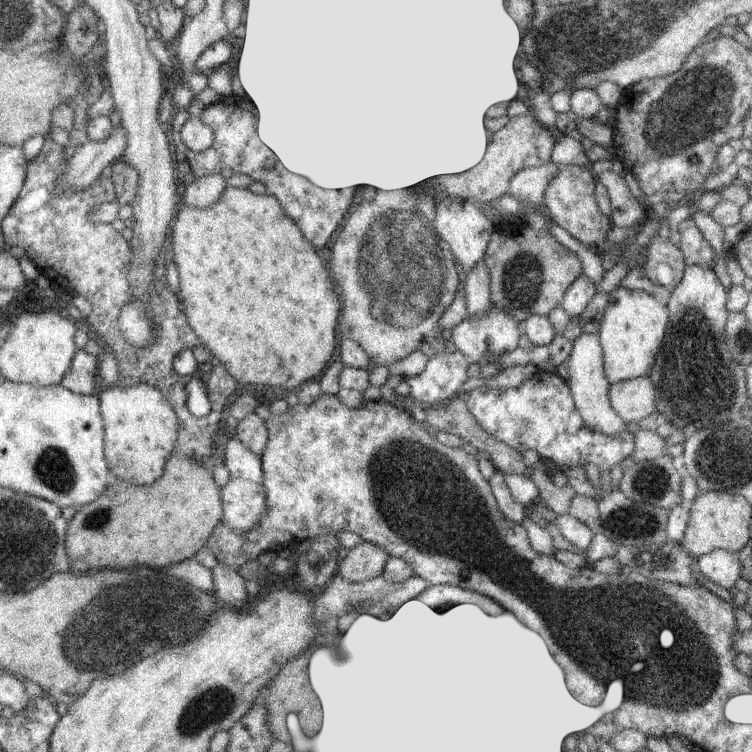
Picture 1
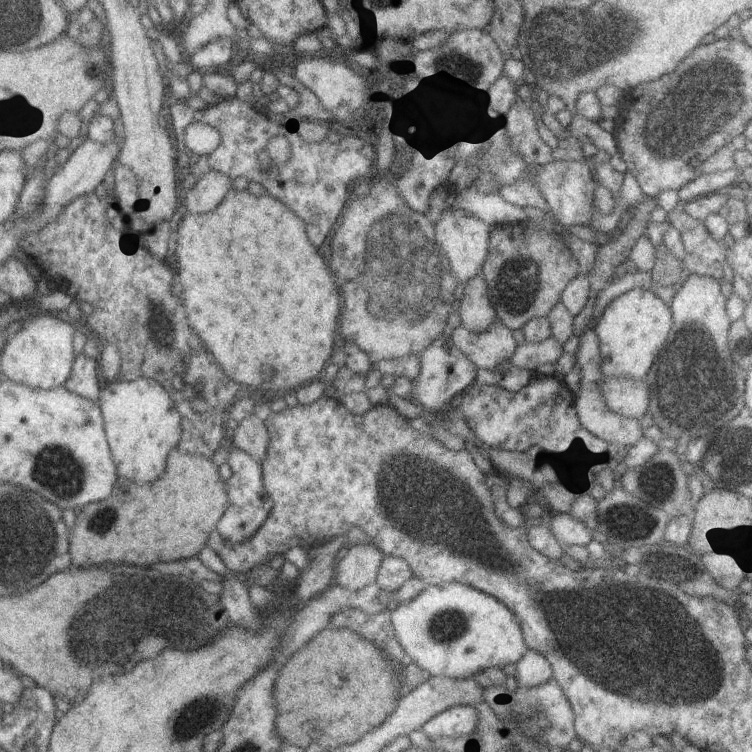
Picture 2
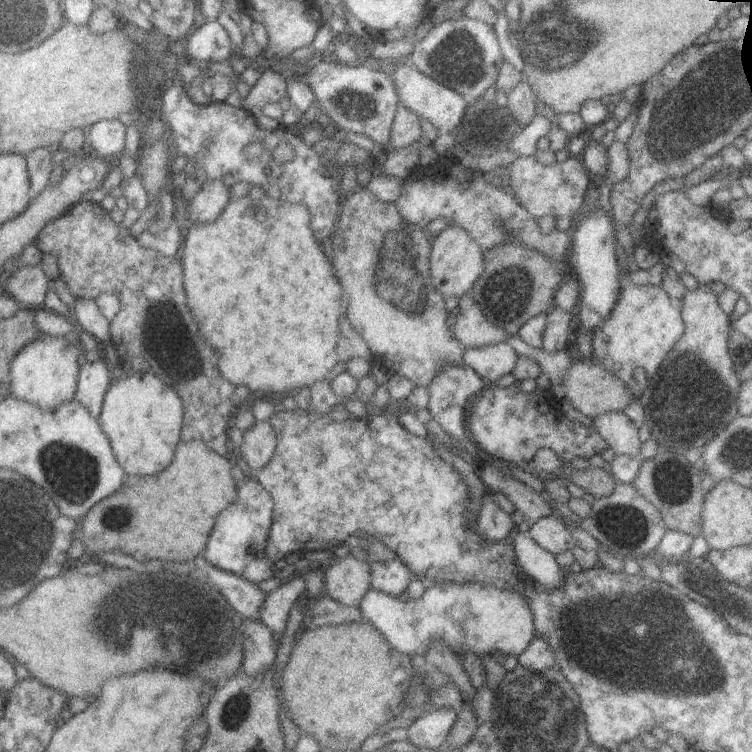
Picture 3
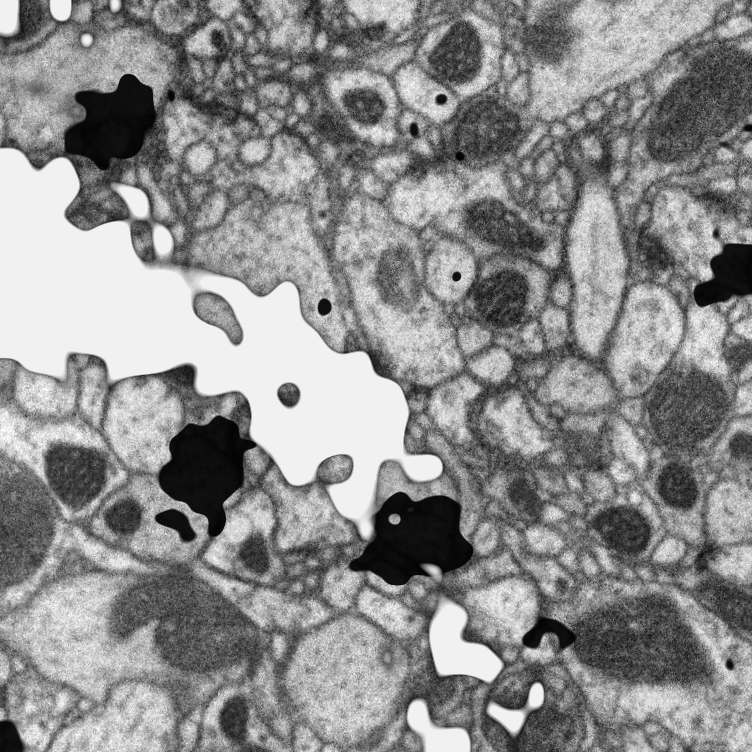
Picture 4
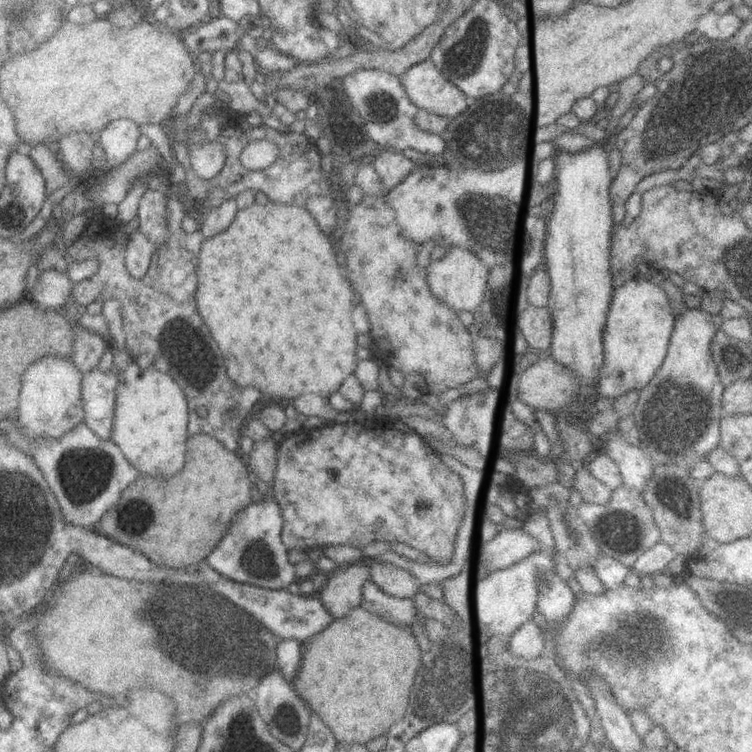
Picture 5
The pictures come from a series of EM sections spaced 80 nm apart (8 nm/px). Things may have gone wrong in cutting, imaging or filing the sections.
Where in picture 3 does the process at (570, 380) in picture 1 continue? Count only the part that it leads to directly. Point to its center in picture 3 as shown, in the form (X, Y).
(613, 427)

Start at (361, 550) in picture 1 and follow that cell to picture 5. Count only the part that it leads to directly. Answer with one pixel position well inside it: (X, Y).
(343, 591)

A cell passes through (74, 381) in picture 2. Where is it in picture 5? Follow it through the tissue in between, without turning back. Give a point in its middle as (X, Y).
(98, 388)

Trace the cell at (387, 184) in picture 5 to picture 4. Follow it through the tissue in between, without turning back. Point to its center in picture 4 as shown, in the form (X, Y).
(388, 167)

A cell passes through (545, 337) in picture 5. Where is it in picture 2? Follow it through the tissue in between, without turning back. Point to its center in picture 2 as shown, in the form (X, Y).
(531, 355)

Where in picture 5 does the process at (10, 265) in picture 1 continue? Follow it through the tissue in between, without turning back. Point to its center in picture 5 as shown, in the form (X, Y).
(53, 288)

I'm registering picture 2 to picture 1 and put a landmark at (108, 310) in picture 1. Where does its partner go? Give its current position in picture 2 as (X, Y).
(108, 310)

